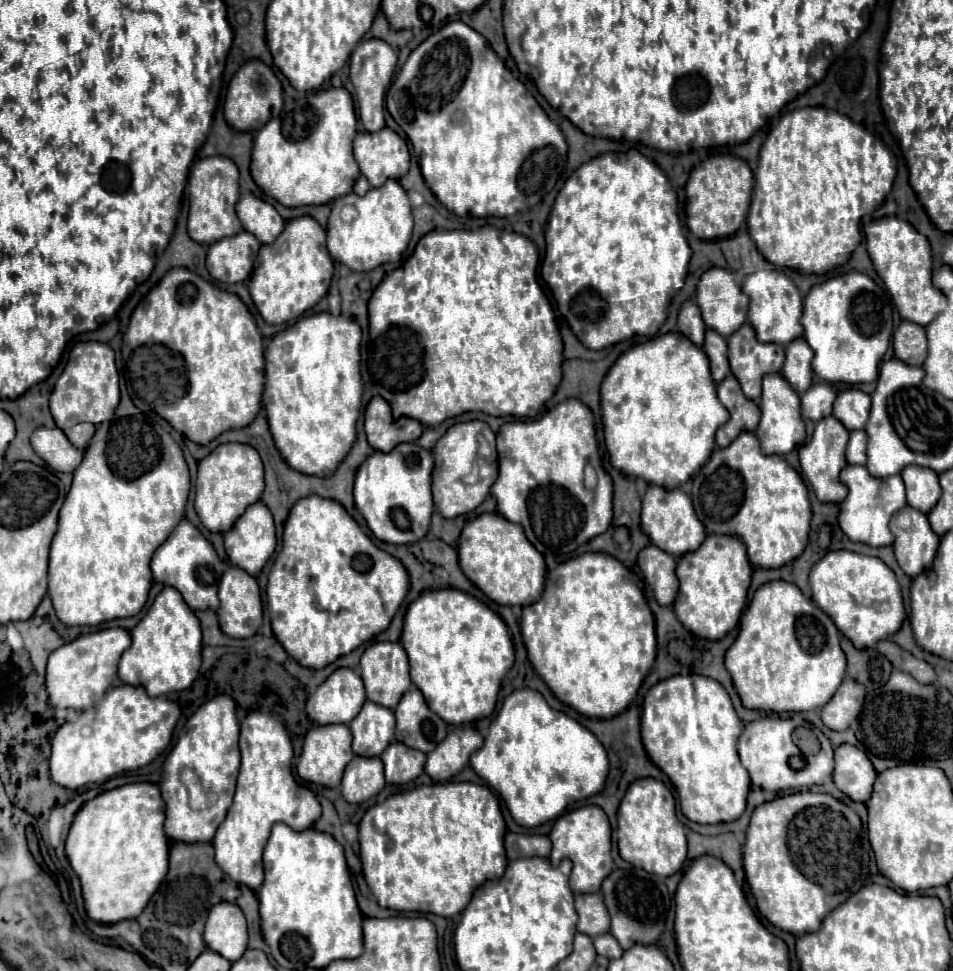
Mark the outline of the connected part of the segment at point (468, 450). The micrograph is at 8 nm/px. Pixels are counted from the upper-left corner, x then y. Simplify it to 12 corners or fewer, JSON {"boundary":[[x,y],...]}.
{"boundary":[[461,421],[433,449],[433,501],[443,517],[479,507],[497,471],[465,485],[477,463],[477,435],[495,447],[485,421]]}

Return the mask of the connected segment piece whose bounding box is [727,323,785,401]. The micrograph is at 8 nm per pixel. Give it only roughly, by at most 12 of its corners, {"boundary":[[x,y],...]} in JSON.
{"boundary":[[745,323],[729,339],[731,373],[757,401],[785,347],[761,343]]}

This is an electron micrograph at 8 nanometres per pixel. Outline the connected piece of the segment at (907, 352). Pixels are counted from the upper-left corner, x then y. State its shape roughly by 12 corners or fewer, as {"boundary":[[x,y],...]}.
{"boundary":[[901,321],[893,335],[895,357],[923,365],[927,357],[925,329]]}

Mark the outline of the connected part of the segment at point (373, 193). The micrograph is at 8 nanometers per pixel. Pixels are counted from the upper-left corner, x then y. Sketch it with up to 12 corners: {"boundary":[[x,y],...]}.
{"boundary":[[397,179],[333,201],[331,257],[353,271],[399,261],[413,229]]}

